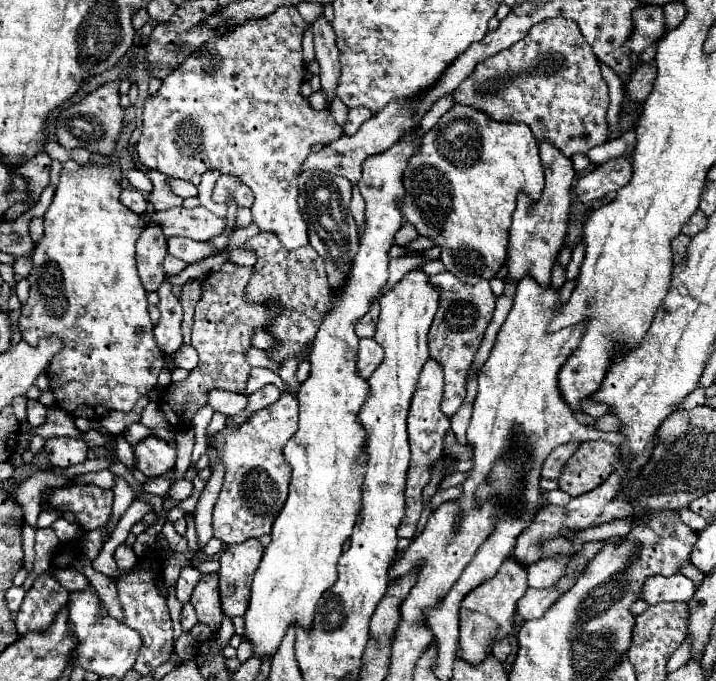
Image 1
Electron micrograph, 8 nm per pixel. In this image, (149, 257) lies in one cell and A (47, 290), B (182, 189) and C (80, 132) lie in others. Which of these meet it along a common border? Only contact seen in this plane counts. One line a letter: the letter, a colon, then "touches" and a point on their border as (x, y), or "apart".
A: touches (135, 253)
B: apart
C: apart

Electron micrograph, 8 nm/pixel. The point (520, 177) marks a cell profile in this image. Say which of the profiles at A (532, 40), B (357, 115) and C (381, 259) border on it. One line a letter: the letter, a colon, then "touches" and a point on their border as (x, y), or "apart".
A: touches (498, 121)
B: apart
C: touches (403, 184)

